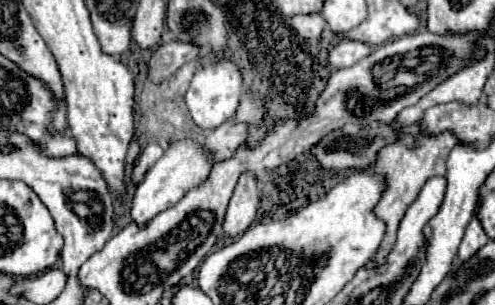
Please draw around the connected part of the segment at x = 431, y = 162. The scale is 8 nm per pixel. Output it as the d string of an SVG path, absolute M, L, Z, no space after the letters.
M445 131L443 135L421 135L419 145L413 145L413 137L403 137L403 139L399 139L399 143L393 143L391 147L385 147L379 153L379 159L375 163L375 173L385 177L385 191L383 191L379 203L375 205L373 213L387 225L387 233L379 245L377 255L369 261L367 267L375 269L387 261L387 255L393 249L393 243L397 239L397 229L399 229L399 223L401 223L407 207L417 199L421 187L425 185L425 181L429 177L445 175L445 163L447 163L449 151L455 145L457 145L457 139L449 131Z

